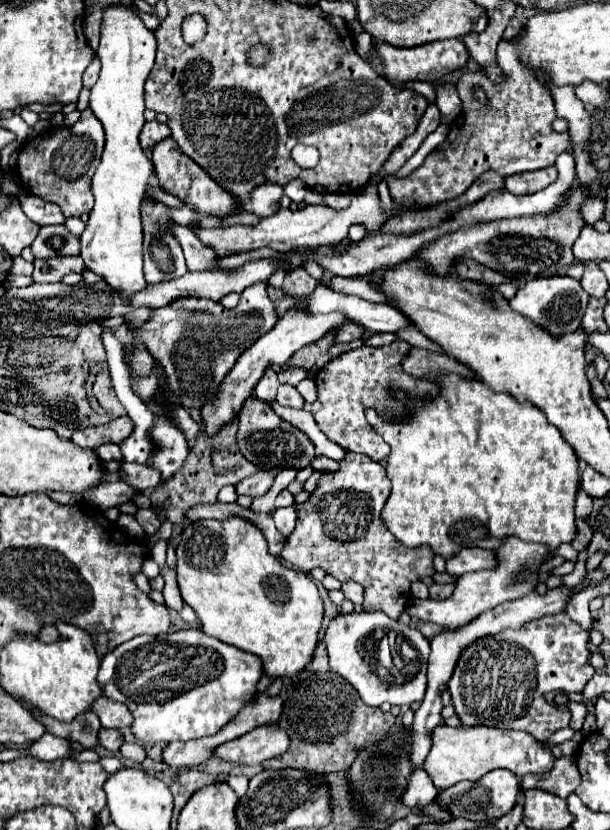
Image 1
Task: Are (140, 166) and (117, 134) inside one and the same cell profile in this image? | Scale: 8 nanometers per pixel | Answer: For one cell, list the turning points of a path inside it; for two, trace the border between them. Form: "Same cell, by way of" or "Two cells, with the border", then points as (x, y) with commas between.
Same cell, by way of (123, 151)

